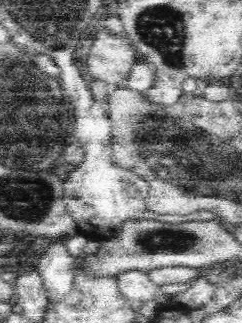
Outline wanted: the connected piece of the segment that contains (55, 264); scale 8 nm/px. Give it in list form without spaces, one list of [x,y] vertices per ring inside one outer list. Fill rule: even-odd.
[[[54,242],[46,245],[37,266],[48,302],[60,304],[68,298],[75,282],[73,258],[64,244]]]

